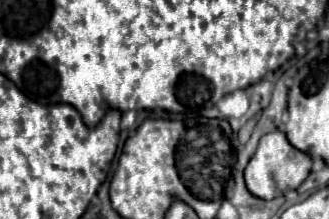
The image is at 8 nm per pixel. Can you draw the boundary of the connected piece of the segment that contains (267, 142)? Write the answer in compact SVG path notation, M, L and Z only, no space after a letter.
M273 131L261 137L255 155L251 157L249 165L245 167L245 183L247 189L261 199L275 199L285 195L291 189L297 189L311 171L311 157L303 151L297 151L285 137L283 131Z

